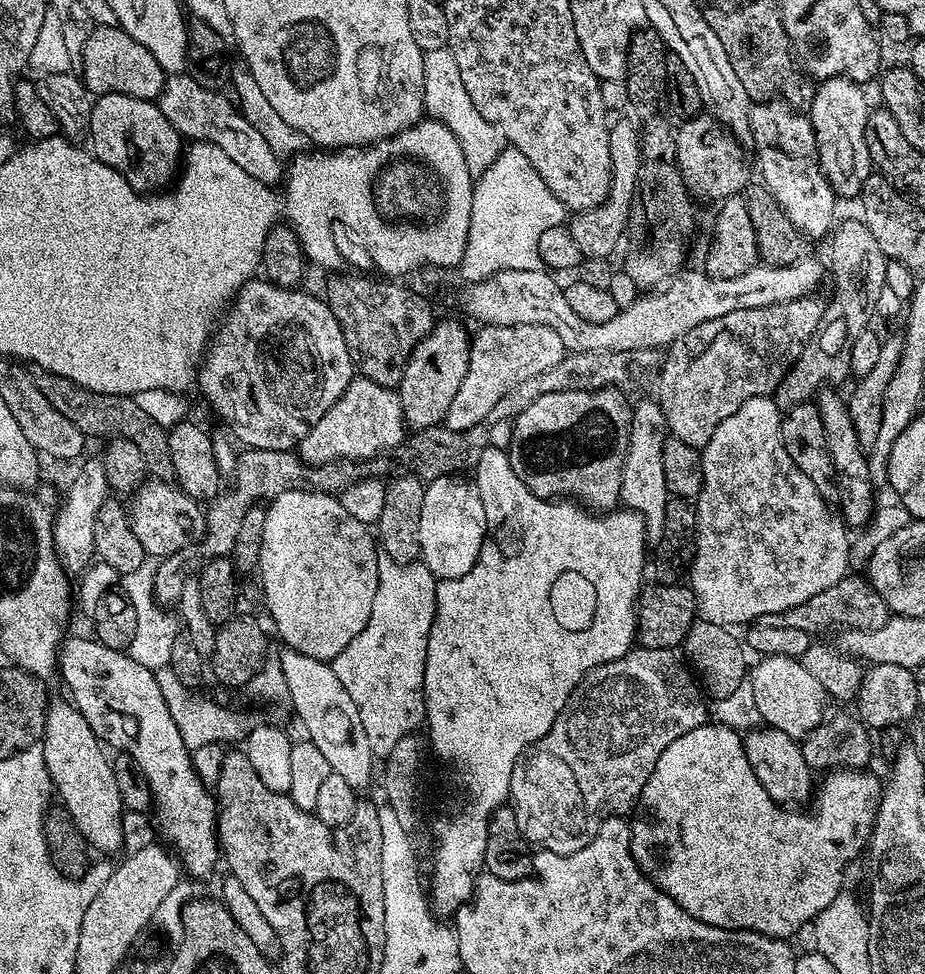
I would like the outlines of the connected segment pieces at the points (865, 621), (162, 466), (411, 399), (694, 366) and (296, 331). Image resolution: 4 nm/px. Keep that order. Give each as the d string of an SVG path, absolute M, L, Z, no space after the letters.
M849 574L829 589L802 602L802 605L778 615L765 616L762 622L776 627L798 628L811 636L817 636L830 630L838 632L846 628L878 630L879 627L886 626L891 615L885 600L874 590L867 577Z
M33 367L31 373L34 386L38 386L42 394L46 394L50 406L54 406L54 410L59 410L61 414L66 414L66 418L70 418L70 422L74 422L78 430L82 430L84 437L126 438L134 442L138 450L142 450L142 458L146 458L146 466L153 477L172 477L174 468L173 463L170 462L168 433L162 426L158 426L158 422L154 422L154 418L146 418L142 406L138 406L135 398L118 394L98 394L94 390L86 390L86 386L78 386L70 382L70 378L62 374L47 372L44 368Z
M456 320L433 323L426 338L418 342L404 366L398 385L402 414L409 429L419 430L443 425L446 410L450 410L450 402L454 402L454 394L458 394L458 386L462 386L462 378L466 378L470 362L469 347L470 332Z
M813 294L794 298L790 302L778 302L774 306L758 306L754 310L734 310L734 314L722 314L722 318L710 318L702 326L694 326L682 338L667 345L668 357L660 368L660 409L666 414L671 435L678 437L686 446L703 450L714 438L714 430L742 402L759 396L772 396L776 387L784 381L796 359L806 350L824 321L825 301Z
M264 278L247 280L240 287L240 291L236 293L236 299L227 309L226 315L219 321L218 327L211 337L210 347L205 351L202 363L199 365L198 388L200 384L201 394L208 399L209 406L224 419L225 426L233 432L231 435L237 441L240 439L244 443L245 449L261 448L262 450L282 450L283 452L295 449L300 440L306 438L306 434L312 429L314 422L318 422L318 418L322 418L322 414L326 414L326 410L330 410L330 406L334 406L334 402L338 402L338 398L342 398L346 386L350 386L350 382L354 378L354 365L346 350L346 338L342 338L342 329L338 326L338 318L334 318L330 306L321 297L319 300L318 297L311 296L308 292L300 291L280 288Z

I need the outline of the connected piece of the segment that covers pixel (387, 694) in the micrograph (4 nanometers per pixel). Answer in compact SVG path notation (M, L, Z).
M378 551L378 594L374 594L374 610L370 610L370 622L331 660L331 666L339 681L346 686L347 693L358 706L363 729L370 740L376 758L387 757L404 736L413 735L416 727L425 723L424 718L424 675L426 674L426 646L430 626L436 613L436 586L438 579L422 562L399 564L390 554Z

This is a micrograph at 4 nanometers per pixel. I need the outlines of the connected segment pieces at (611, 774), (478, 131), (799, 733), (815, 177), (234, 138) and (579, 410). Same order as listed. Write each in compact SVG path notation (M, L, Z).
M636 646L614 662L591 668L570 694L554 726L518 758L510 778L510 804L516 809L518 826L529 845L563 856L582 850L608 816L627 813L627 808L639 801L662 750L674 738L709 723L709 701L697 677L680 665L676 655L670 648Z
M449 48L430 50L424 54L424 110L433 120L440 120L458 138L462 154L466 154L467 168L473 176L484 173L490 164L498 158L506 147L502 133L498 131L470 102L466 86L462 83L462 73L458 70L458 61Z
M764 656L760 662L756 669L751 669L750 681L763 723L767 727L782 730L782 734L790 734L795 740L803 741L810 730L814 730L826 719L828 704L830 705L828 692L822 690L822 685L800 665L799 659Z
M772 98L753 107L750 114L751 143L756 144L756 160L760 163L758 176L768 187L770 194L774 194L778 206L786 210L786 218L794 222L794 226L804 237L815 241L814 239L820 240L825 235L824 240L833 231L838 220L838 197L824 177L811 119L805 113L803 116L802 113L795 112L791 107L795 108L780 98Z
M172 74L164 81L158 103L162 114L166 114L166 122L170 122L170 126L174 126L181 137L192 142L209 140L214 146L218 146L218 150L222 150L222 154L226 154L226 158L230 158L230 162L238 162L238 166L242 166L242 170L246 170L250 178L269 186L279 185L282 180L281 157L246 120L239 107L231 99L228 101L224 94L223 91L199 85L187 74Z
M618 388L595 392L551 392L542 394L511 421L512 440L506 449L510 466L536 496L567 498L589 510L612 510L621 503L622 466L632 421L632 404Z

